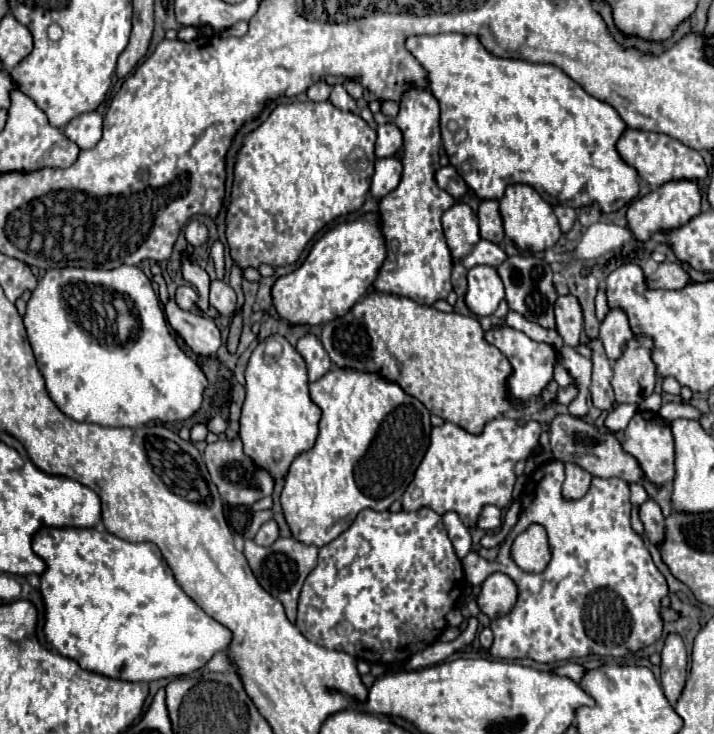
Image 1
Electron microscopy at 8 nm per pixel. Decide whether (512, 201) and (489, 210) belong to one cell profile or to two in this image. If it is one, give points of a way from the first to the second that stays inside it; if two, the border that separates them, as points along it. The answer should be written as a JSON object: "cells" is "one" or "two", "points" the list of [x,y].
{"cells":"two","points":[[499,201],[499,210],[503,219],[504,233],[506,234],[506,237]]}

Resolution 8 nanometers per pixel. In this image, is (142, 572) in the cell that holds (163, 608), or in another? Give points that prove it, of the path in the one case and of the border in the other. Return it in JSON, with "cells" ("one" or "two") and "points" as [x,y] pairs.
{"cells":"one","points":[[157,588]]}

